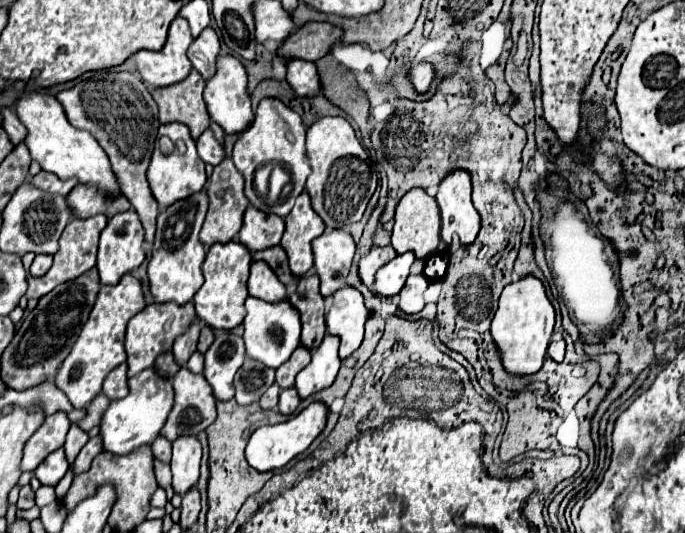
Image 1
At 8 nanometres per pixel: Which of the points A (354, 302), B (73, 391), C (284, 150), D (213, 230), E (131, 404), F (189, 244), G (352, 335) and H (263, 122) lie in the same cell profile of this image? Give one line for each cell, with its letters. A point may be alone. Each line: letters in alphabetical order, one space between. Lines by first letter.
A G
B
C H
D
E
F

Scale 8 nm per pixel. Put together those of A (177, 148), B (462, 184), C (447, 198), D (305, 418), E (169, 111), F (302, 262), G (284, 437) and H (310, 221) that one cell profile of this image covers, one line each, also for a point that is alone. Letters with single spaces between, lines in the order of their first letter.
A
B C
D G
E
F H

